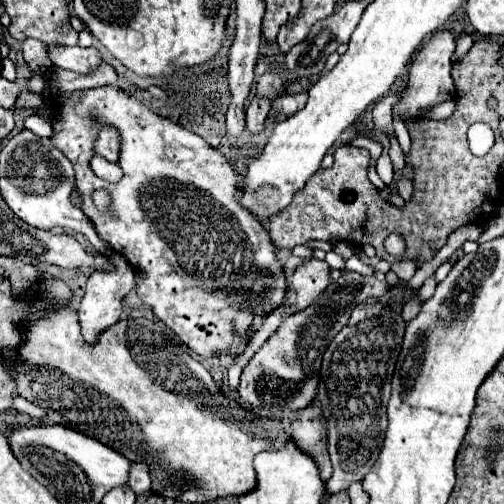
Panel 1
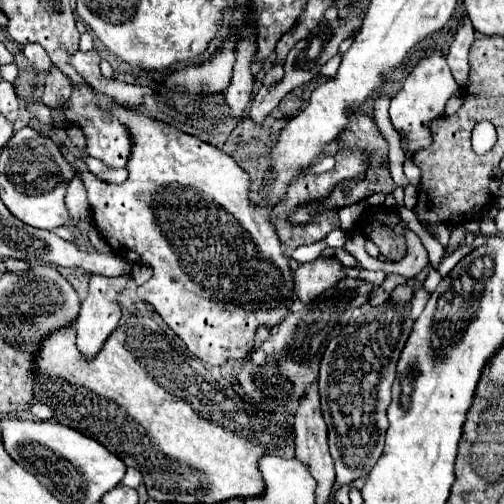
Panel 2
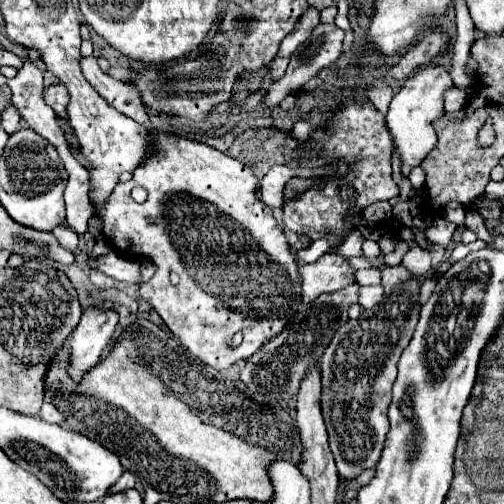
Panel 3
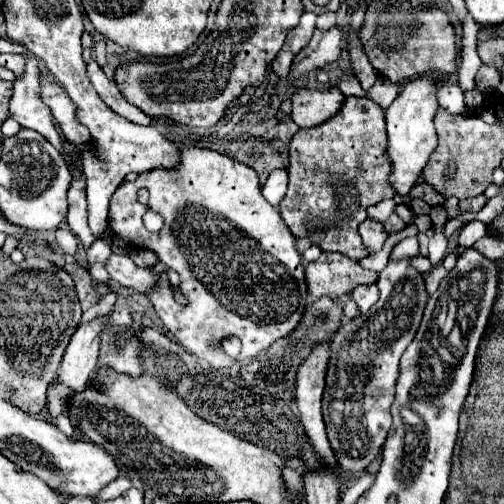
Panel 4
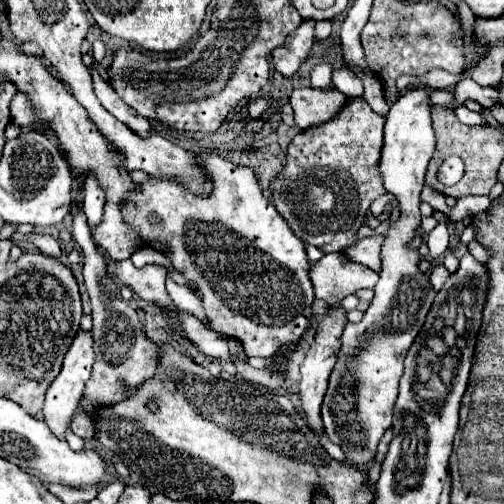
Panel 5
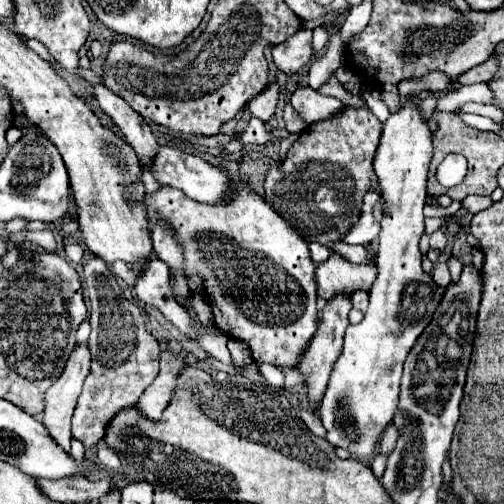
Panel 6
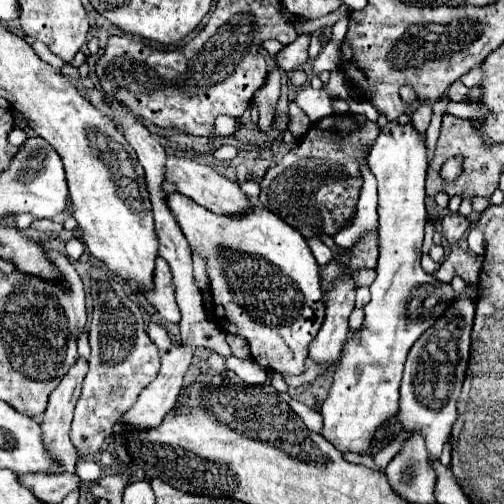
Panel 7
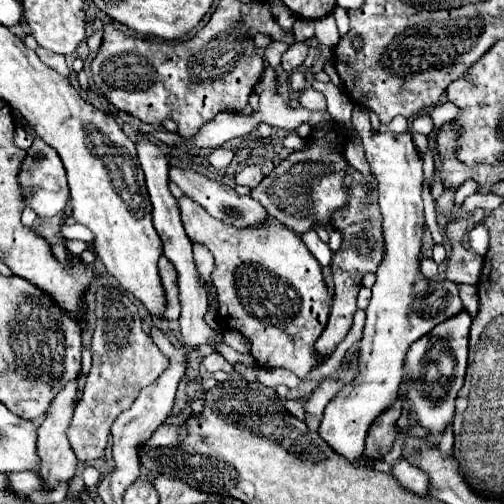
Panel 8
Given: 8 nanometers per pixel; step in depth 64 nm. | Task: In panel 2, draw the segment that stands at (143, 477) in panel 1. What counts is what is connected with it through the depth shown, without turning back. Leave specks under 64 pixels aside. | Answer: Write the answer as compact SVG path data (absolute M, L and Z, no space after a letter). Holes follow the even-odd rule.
M128 468L126 476L124 476L124 480L122 480L122 484L132 486L132 488L138 488L142 482L144 482L144 480L142 480L142 472L140 472L138 468Z

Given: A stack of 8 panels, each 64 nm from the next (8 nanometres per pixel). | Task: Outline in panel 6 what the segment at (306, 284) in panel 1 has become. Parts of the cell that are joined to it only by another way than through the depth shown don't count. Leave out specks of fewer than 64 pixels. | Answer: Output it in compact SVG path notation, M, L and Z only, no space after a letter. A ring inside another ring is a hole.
M336 252L316 266L318 298L324 298L326 302L338 294L350 296L356 290L370 290L374 280L376 280L374 266L352 264Z

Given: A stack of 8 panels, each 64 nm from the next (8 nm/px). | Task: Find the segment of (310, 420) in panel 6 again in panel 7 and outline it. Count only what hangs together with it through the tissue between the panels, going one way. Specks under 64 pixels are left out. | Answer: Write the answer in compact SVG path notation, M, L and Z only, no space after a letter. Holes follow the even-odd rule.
M290 400L290 406L304 420L304 424L306 424L308 430L320 434L320 430L322 430L322 416L320 416L318 410L312 410L312 408L304 406L302 402L296 402L296 400Z

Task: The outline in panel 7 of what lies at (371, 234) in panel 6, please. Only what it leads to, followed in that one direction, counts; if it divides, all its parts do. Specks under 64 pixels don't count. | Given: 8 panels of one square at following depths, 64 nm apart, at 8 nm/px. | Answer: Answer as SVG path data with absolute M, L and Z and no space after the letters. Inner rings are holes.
M364 168L364 186L362 186L362 196L358 200L358 212L356 220L344 228L344 232L338 232L334 236L336 244L342 248L352 248L356 246L366 234L372 234L378 230L378 190L376 190L376 178L368 168Z

